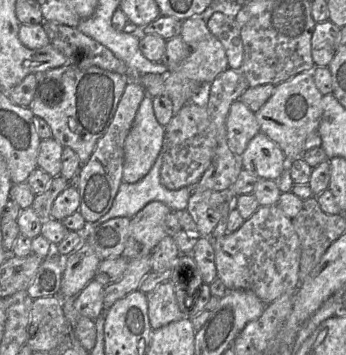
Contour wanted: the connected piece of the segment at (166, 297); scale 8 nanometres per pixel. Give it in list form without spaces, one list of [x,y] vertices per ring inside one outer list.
[[[170,281],[164,282],[146,294],[148,315],[153,330],[159,329],[184,317],[179,309],[174,288]]]

